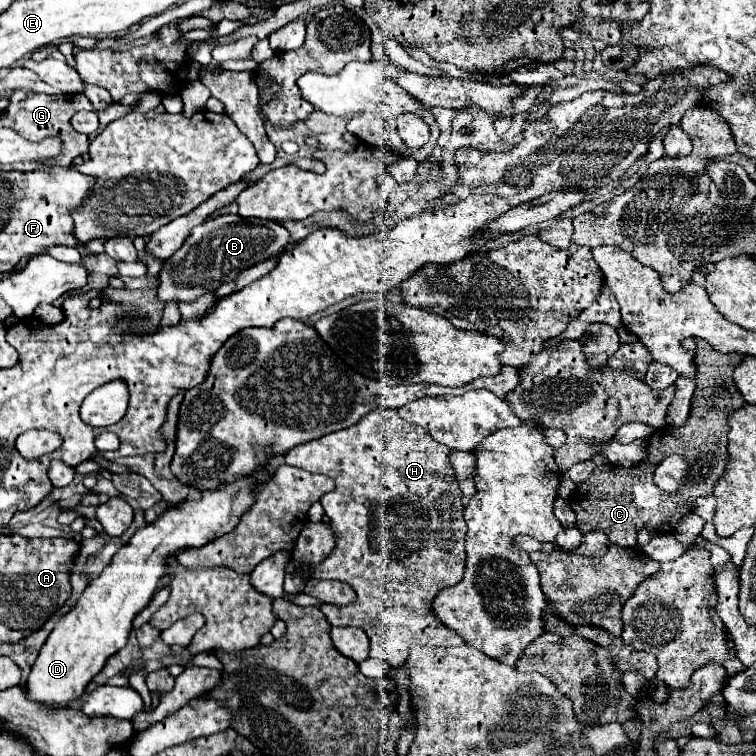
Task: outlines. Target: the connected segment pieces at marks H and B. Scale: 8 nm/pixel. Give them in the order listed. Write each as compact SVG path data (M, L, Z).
M384 408L366 414L358 424L346 430L300 444L286 454L286 464L312 474L330 476L336 482L336 490L324 494L320 500L332 522L336 548L324 562L314 566L312 578L344 580L354 588L356 600L346 606L322 604L322 612L332 626L362 628L372 640L370 656L386 660L390 666L402 666L412 644L444 648L464 644L456 632L440 624L430 606L440 590L462 580L466 560L466 522L462 518L464 496L448 462L448 452L450 448L436 442L424 428L408 424L396 410Z
M216 216L200 226L196 226L190 238L182 244L174 256L170 256L160 270L158 298L162 302L192 302L198 296L216 290L224 282L236 280L236 270L250 268L266 258L276 256L288 248L288 232L276 222L242 218L242 216Z

